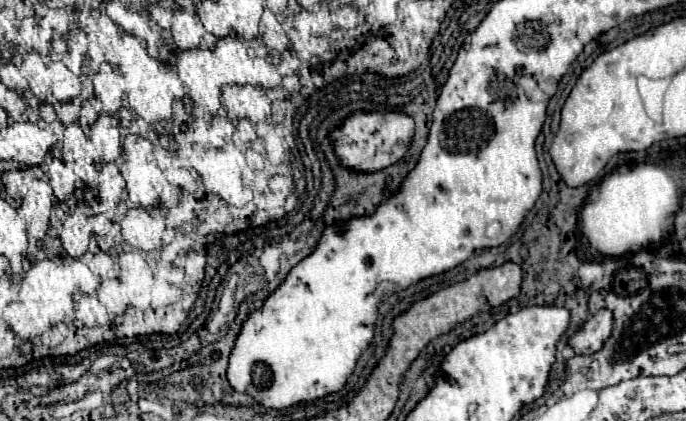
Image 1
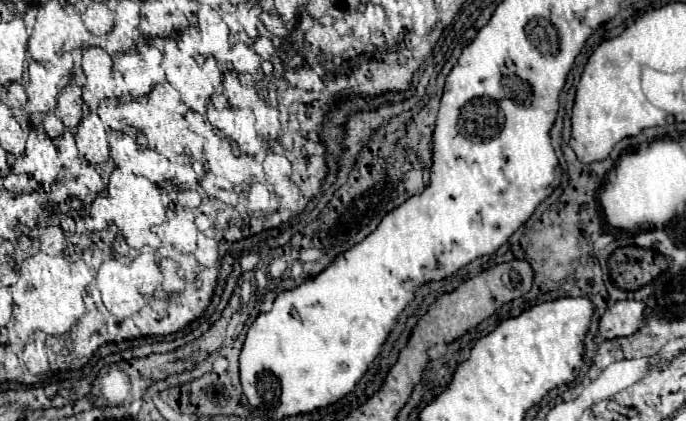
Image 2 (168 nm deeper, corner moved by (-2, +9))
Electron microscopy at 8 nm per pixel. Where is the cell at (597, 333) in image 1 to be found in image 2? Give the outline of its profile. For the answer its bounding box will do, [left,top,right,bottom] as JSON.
[599,300,643,338]

